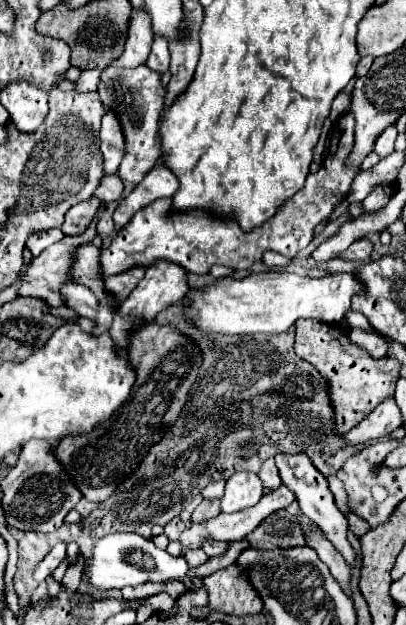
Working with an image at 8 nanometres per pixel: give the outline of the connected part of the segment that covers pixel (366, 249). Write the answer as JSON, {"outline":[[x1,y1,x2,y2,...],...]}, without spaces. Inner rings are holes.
{"outline":[[360,239,356,243,352,243,342,255,340,259,366,259,372,253,372,243,368,239]]}

